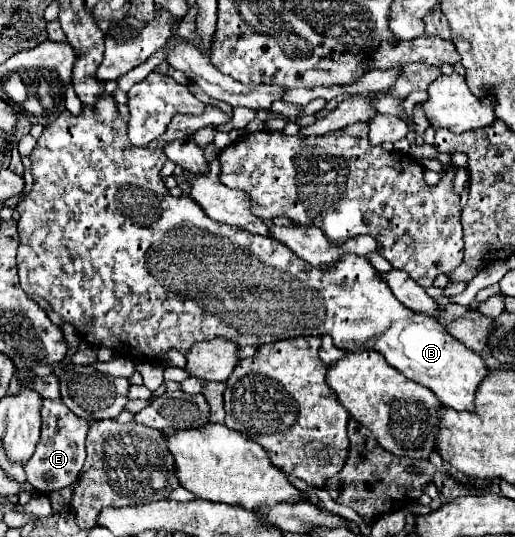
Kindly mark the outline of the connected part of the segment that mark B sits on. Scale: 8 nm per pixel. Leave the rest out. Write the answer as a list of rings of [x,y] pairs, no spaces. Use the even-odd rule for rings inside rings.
[[[102,95],[96,103],[96,107],[84,107],[82,113],[78,117],[74,117],[72,113],[64,111],[54,123],[50,123],[42,137],[38,139],[34,151],[30,153],[30,161],[32,161],[32,175],[34,175],[34,187],[28,193],[28,197],[24,201],[20,201],[20,205],[16,207],[20,213],[20,221],[18,221],[18,235],[20,235],[20,247],[18,247],[18,275],[20,275],[20,287],[26,293],[36,293],[40,295],[44,301],[50,303],[50,307],[68,323],[72,323],[78,331],[80,337],[84,337],[90,345],[96,347],[110,347],[116,355],[122,357],[130,357],[130,359],[138,359],[138,361],[162,361],[164,355],[174,347],[180,353],[188,353],[188,349],[198,343],[198,341],[208,341],[212,337],[224,337],[236,345],[252,345],[252,347],[260,347],[264,343],[274,343],[280,339],[290,339],[290,337],[302,337],[302,335],[330,335],[334,339],[334,345],[338,349],[346,349],[346,351],[378,351],[380,355],[384,355],[384,359],[396,367],[398,371],[402,371],[408,379],[430,387],[436,397],[446,405],[452,407],[456,411],[474,411],[474,397],[476,391],[482,383],[482,379],[488,375],[488,367],[484,363],[484,359],[466,349],[460,341],[456,341],[444,325],[440,325],[436,319],[432,319],[430,315],[420,315],[416,311],[410,311],[408,307],[404,307],[388,289],[388,285],[378,277],[378,271],[370,265],[370,261],[366,257],[360,255],[346,255],[344,259],[340,259],[340,263],[336,263],[334,267],[308,267],[308,263],[304,263],[302,259],[296,259],[296,255],[292,255],[292,251],[288,251],[288,247],[284,247],[282,243],[276,243],[270,237],[264,235],[252,235],[250,231],[240,231],[238,227],[228,227],[222,223],[216,223],[212,219],[208,219],[208,215],[204,215],[204,211],[200,211],[200,207],[188,199],[186,195],[182,197],[172,197],[168,193],[168,189],[162,183],[160,177],[160,169],[166,161],[164,157],[164,145],[172,139],[178,137],[192,137],[198,129],[202,129],[204,125],[226,125],[230,123],[232,117],[224,111],[220,111],[218,107],[208,105],[204,109],[202,115],[174,115],[168,129],[164,131],[164,135],[160,135],[160,139],[154,139],[152,143],[148,143],[148,147],[132,147],[132,143],[128,143],[128,123],[120,117],[118,109],[116,109],[116,101],[110,95]]]

